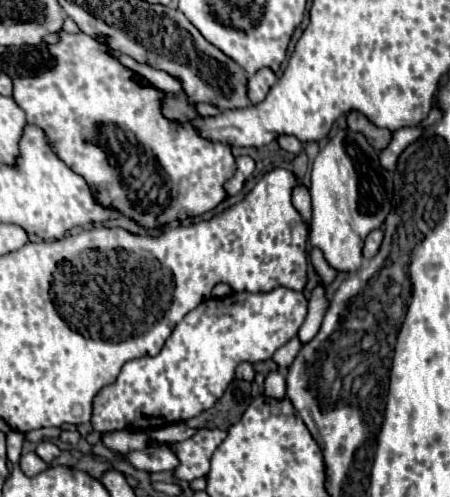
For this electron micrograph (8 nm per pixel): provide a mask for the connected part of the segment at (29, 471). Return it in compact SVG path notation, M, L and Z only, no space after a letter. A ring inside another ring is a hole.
M34 452L24 454L22 460L20 460L20 466L22 466L22 472L24 472L26 476L36 476L36 474L40 474L42 470L48 468L48 464L42 462Z

